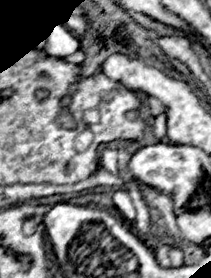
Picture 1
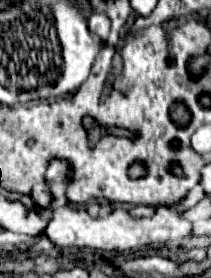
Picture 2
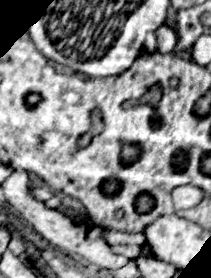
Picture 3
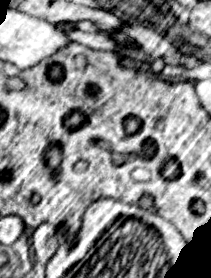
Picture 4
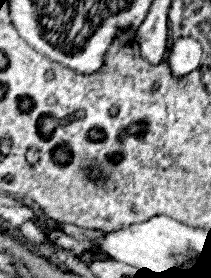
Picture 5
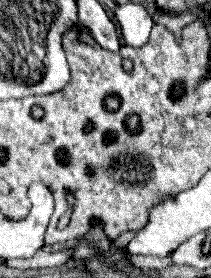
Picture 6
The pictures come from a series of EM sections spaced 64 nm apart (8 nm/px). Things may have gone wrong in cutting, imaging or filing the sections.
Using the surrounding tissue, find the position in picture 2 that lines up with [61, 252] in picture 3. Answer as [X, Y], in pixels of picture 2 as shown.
[133, 255]

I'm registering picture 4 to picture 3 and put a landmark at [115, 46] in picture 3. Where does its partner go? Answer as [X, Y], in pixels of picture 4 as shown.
[92, 226]

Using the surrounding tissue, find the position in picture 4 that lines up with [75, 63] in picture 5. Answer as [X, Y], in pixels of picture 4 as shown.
[122, 213]

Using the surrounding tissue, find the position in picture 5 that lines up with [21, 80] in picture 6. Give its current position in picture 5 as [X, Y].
[53, 37]

